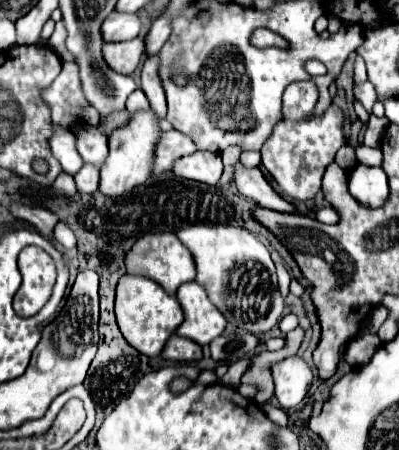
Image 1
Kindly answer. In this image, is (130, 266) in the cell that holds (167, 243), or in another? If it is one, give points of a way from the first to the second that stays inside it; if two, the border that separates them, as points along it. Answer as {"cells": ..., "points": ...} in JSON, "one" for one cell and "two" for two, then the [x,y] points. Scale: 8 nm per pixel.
{"cells":"one","points":[[150,256]]}

